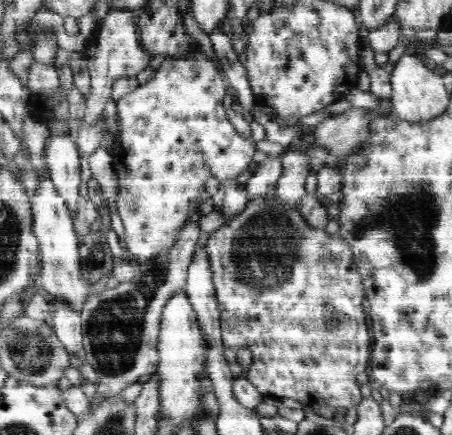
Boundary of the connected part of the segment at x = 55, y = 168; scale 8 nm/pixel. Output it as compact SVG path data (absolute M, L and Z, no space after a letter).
M54 134L46 137L44 157L58 194L65 200L72 217L77 216L81 196L80 152L71 134Z

